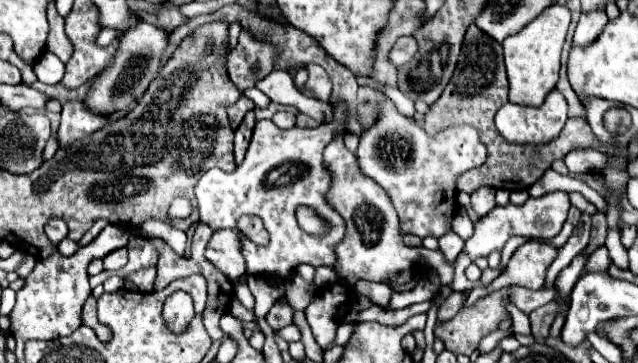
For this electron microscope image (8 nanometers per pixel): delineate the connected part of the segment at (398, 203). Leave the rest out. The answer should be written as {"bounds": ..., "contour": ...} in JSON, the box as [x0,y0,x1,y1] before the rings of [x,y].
{"bounds":[358,99,486,239],"contour":[[[386,99],[378,111],[376,123],[366,129],[360,135],[360,145],[358,145],[358,167],[366,177],[372,177],[390,197],[398,219],[400,219],[400,233],[402,235],[418,235],[420,239],[424,237],[436,237],[440,239],[452,229],[452,217],[458,209],[456,203],[456,181],[462,173],[480,167],[486,161],[486,145],[480,141],[478,129],[470,125],[456,125],[456,127],[446,127],[436,137],[430,137],[412,117],[404,117],[390,99]]]}

